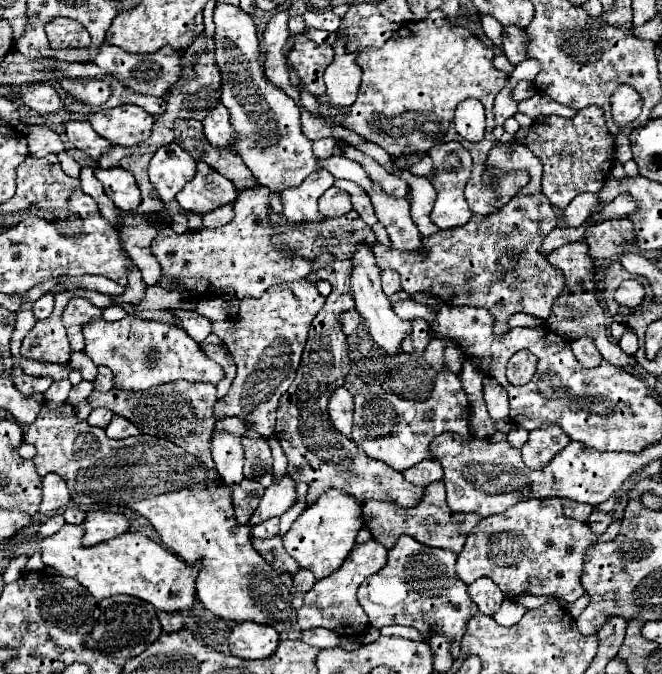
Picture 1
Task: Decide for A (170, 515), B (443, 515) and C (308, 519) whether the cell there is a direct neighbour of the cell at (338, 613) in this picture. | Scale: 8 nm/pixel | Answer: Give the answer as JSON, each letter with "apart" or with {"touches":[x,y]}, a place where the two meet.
{"A":{"touches":[296,617]},"B":{"touches":[381,543]},"C":{"touches":[339,566]}}

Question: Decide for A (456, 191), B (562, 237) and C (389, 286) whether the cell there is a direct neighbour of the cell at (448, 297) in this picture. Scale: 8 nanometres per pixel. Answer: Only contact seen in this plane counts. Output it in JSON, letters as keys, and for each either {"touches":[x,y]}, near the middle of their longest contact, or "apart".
{"A":{"touches":[456,227]},"B":{"touches":[543,240]},"C":{"touches":[397,273]}}

